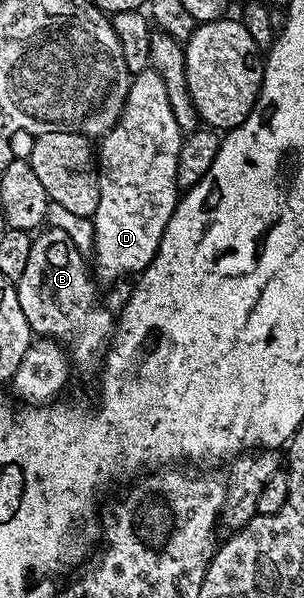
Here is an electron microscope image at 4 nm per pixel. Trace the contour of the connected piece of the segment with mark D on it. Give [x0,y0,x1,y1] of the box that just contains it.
[91,68,182,278]

